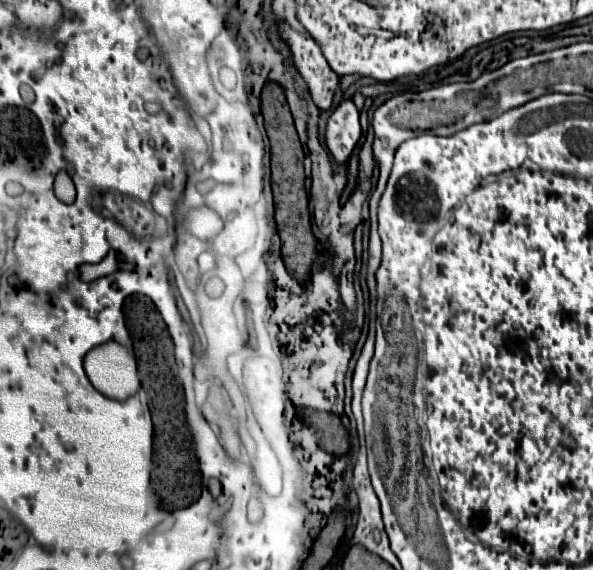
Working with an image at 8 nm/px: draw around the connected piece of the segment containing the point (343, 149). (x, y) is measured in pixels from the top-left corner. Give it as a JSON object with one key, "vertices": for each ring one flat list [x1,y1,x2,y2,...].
{"vertices":[[351,99,341,101,327,119,325,129,325,147,329,149,331,159,339,165,345,163,353,153,359,137,361,137,359,111]]}

